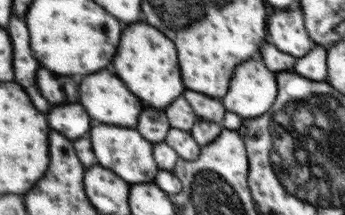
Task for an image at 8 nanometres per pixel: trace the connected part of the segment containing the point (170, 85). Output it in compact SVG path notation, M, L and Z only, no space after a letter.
M129 24L121 32L121 42L117 54L113 58L113 66L121 78L125 78L125 86L137 94L143 102L153 108L167 108L177 96L185 92L181 82L179 66L177 66L177 50L175 44L163 36L159 30L147 24Z

